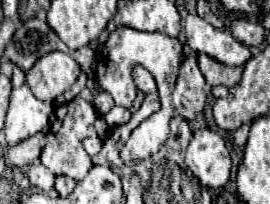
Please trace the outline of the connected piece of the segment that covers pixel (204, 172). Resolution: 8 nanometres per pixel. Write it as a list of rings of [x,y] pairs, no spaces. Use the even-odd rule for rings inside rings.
[[[199,128],[193,134],[193,140],[187,146],[185,164],[207,188],[221,188],[229,182],[229,150],[223,138],[209,128]]]

